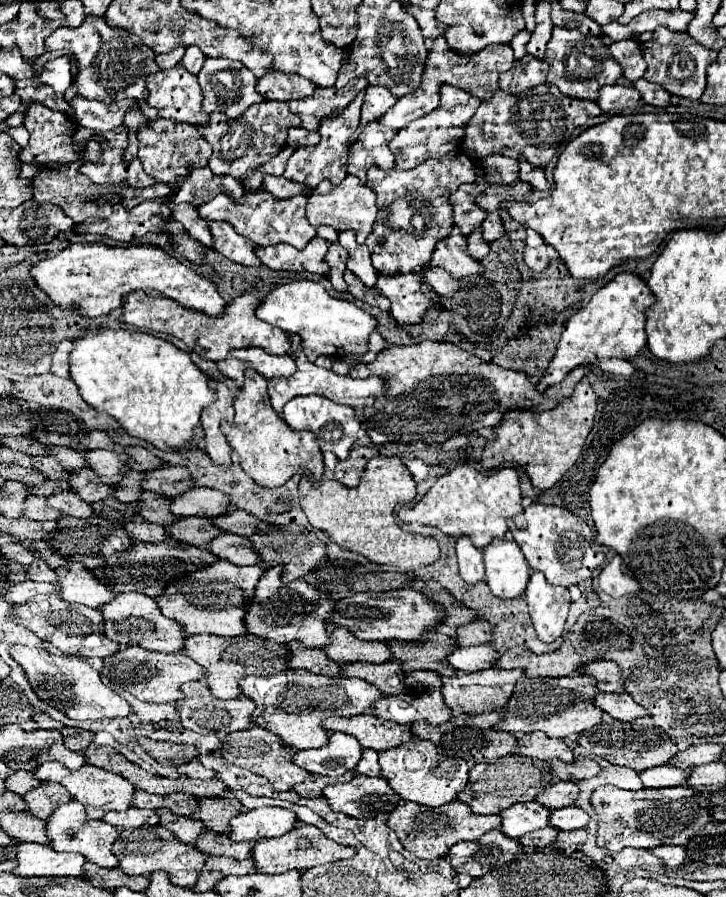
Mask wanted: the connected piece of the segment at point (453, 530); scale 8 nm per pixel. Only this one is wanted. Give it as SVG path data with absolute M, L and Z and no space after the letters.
M456 465L452 471L438 477L428 493L416 505L404 505L398 511L402 521L436 525L450 537L468 535L476 547L486 547L492 539L504 537L508 531L506 519L522 511L522 495L518 475L512 467L500 467L490 473L480 473L470 465Z

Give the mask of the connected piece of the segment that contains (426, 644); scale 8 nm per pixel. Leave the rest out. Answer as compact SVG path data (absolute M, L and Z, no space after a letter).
M440 631L426 633L420 641L390 641L390 649L394 659L402 661L404 671L438 671L444 677L454 677L454 669L446 663L446 655L458 649L454 637L444 635Z

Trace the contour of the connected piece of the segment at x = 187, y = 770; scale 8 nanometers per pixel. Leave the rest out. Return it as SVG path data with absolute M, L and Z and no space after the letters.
M188 761L188 763L180 765L178 773L186 775L186 777L194 777L194 779L214 779L216 777L216 771L206 769L200 761Z

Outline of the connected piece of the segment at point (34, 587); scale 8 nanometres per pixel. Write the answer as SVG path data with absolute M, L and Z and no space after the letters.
M24 581L18 585L8 587L6 591L6 601L10 603L26 603L30 597L38 593L58 593L56 583L36 583L36 581Z

